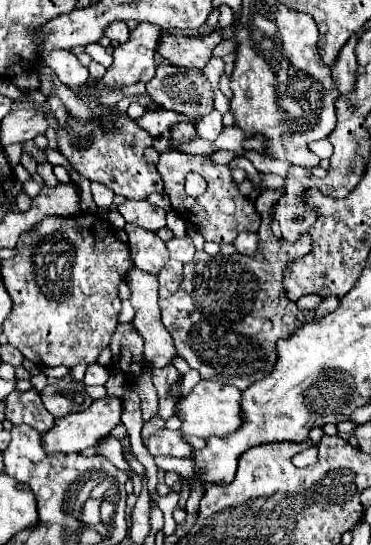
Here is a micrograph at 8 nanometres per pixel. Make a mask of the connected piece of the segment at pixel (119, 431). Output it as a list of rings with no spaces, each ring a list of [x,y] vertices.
[[[120,423],[114,429],[112,429],[112,431],[110,431],[109,434],[118,439],[118,441],[120,441],[122,445],[122,452],[125,456],[126,447],[130,446],[130,441],[125,426],[122,423]]]

